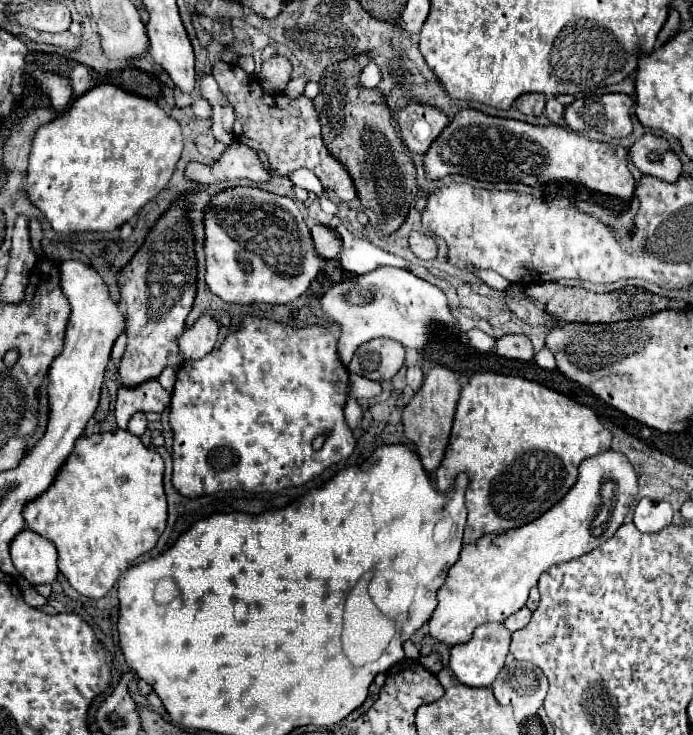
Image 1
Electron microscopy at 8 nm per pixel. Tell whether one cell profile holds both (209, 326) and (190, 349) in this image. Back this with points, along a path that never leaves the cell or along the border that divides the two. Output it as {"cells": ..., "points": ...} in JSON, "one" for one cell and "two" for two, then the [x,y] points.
{"cells":"one","points":[[195,335]]}

